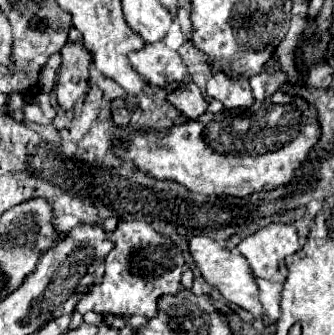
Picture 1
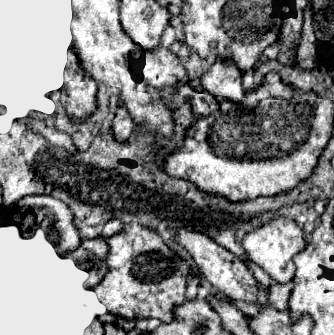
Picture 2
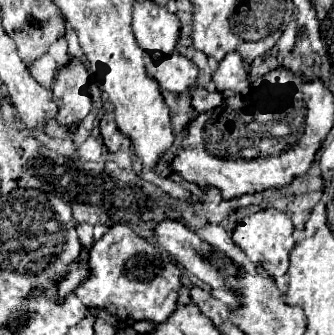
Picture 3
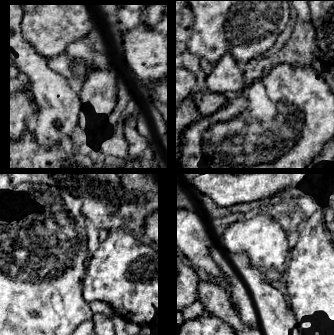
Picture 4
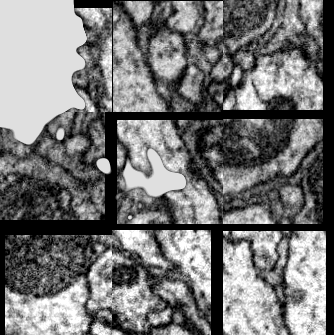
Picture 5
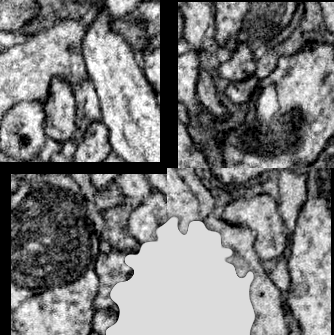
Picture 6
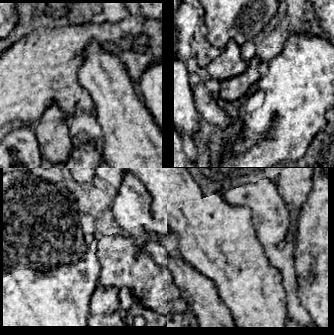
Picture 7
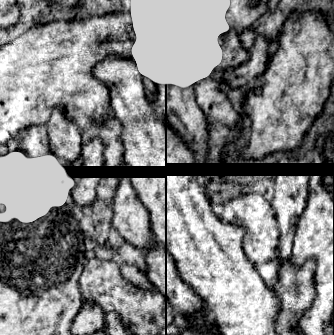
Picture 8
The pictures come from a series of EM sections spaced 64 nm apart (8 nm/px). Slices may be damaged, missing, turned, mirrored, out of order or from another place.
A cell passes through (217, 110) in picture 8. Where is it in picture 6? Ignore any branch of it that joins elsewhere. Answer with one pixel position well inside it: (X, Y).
(207, 89)

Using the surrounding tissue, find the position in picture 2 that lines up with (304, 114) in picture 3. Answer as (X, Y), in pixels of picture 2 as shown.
(311, 115)

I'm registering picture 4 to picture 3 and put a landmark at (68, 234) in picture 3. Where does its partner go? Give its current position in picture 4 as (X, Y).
(74, 234)

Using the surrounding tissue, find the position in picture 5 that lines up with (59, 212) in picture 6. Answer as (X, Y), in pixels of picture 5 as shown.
(41, 202)

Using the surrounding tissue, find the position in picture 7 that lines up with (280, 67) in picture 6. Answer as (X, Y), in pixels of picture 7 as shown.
(268, 68)

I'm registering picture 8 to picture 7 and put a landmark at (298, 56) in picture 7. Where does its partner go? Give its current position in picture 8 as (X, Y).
(299, 48)

